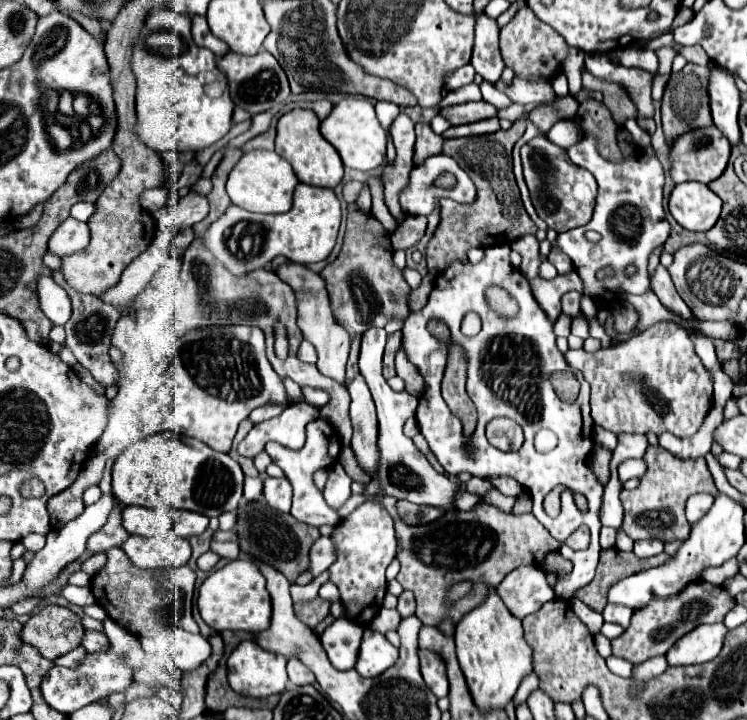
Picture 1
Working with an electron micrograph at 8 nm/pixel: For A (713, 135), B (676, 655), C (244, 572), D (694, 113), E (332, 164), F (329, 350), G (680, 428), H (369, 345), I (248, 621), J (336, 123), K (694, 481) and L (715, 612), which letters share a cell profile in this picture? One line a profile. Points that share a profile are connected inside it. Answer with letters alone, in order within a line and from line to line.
A
B
C I
D
E
F
G
H
J
K
L

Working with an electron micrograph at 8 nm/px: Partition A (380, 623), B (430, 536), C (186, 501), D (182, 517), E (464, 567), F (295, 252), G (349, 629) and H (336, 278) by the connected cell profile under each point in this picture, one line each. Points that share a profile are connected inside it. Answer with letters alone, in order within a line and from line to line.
A
B E
C
D
F
G
H

